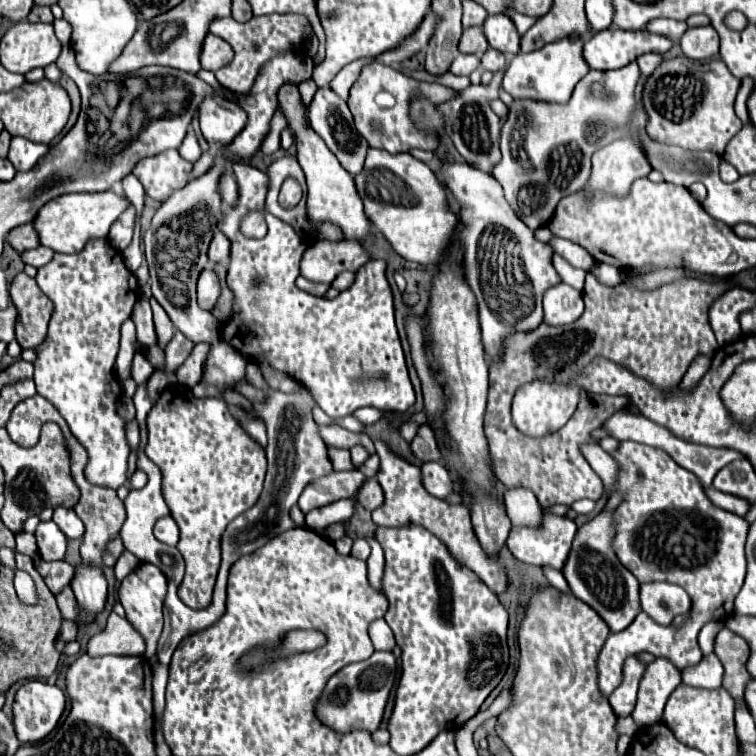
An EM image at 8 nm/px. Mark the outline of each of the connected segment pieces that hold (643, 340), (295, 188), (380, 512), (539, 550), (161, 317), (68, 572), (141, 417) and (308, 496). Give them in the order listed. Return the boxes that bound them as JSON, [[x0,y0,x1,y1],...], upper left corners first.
[[484,271,728,509],[280,177,302,207],[372,439,508,595],[506,513,576,571],[150,299,174,347],[34,557,74,595],[132,385,152,450],[298,471,366,513]]

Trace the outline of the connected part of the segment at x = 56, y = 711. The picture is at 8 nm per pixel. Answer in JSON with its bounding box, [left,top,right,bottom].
[14,681,66,743]

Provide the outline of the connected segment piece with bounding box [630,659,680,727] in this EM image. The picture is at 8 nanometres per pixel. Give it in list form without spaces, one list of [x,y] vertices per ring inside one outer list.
[[[656,659],[648,665],[638,691],[638,705],[632,719],[638,727],[648,727],[662,719],[662,711],[670,693],[678,687],[680,673],[670,659]]]

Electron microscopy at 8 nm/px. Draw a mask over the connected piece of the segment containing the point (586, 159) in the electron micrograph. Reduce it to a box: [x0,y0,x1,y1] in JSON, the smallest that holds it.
[492,63,638,229]

